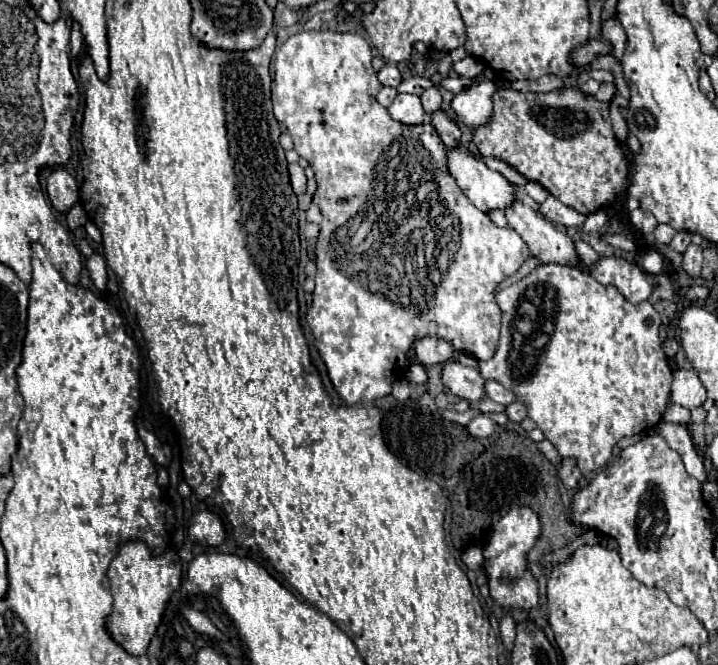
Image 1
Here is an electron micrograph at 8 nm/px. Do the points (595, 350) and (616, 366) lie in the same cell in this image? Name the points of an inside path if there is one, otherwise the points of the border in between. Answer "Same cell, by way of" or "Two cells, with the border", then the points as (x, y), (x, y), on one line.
Same cell, by way of (605, 355), (611, 358)

